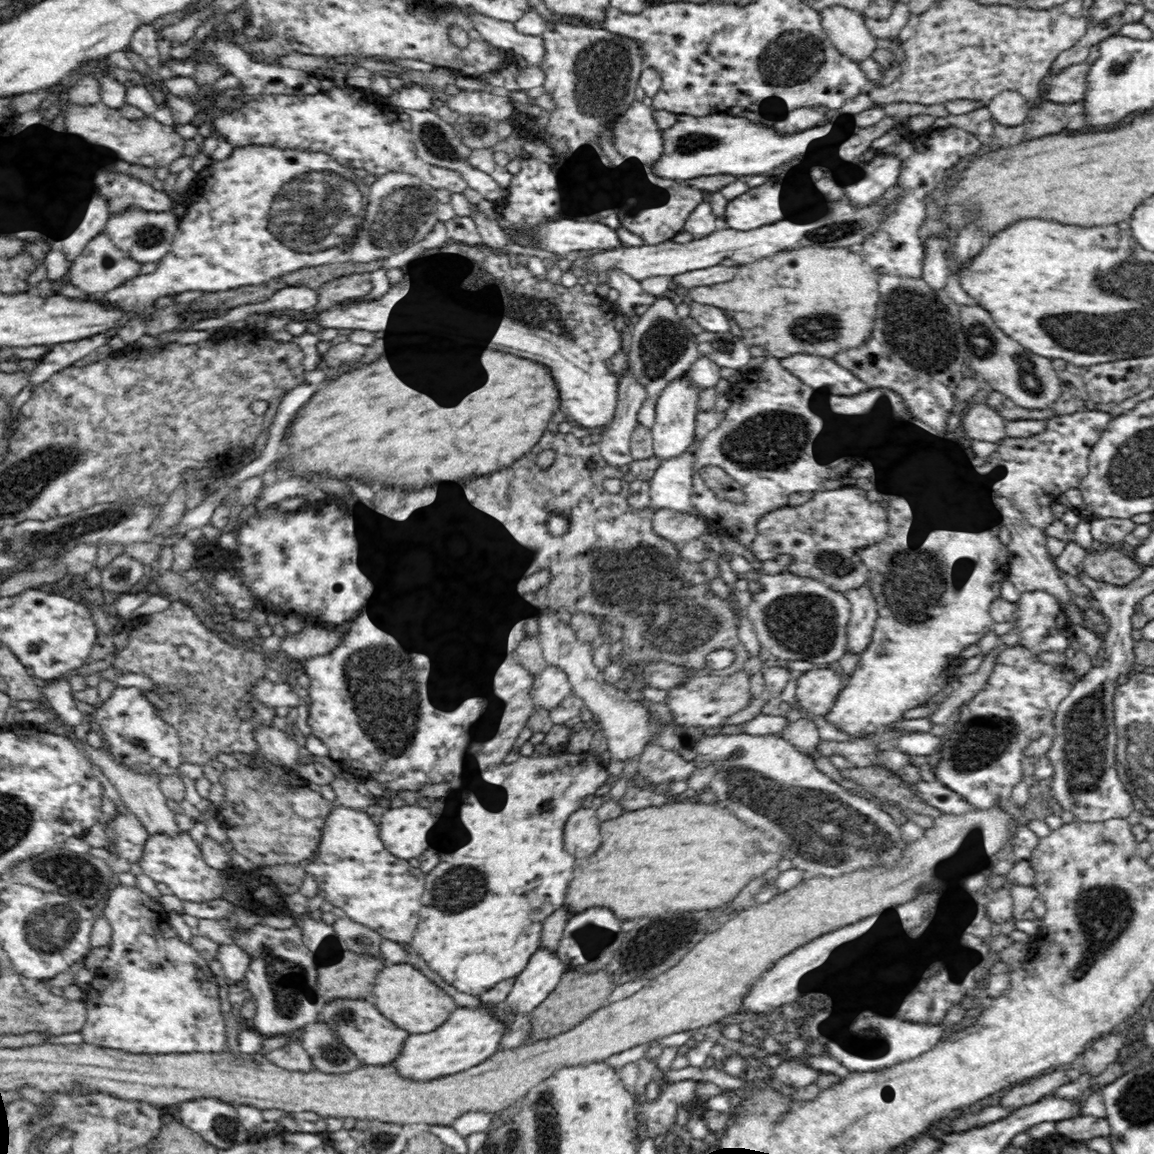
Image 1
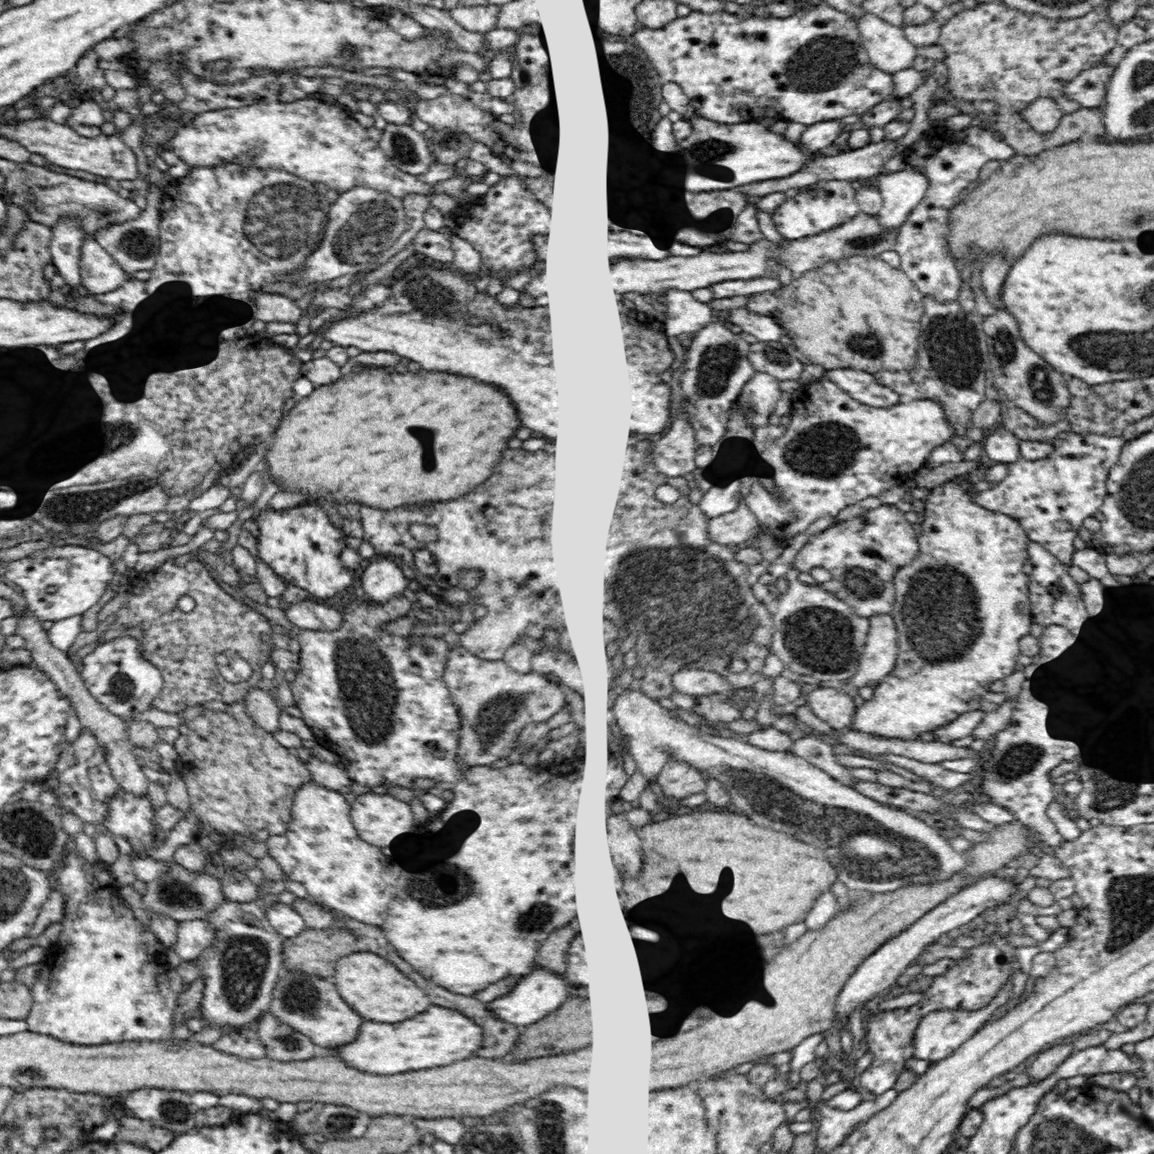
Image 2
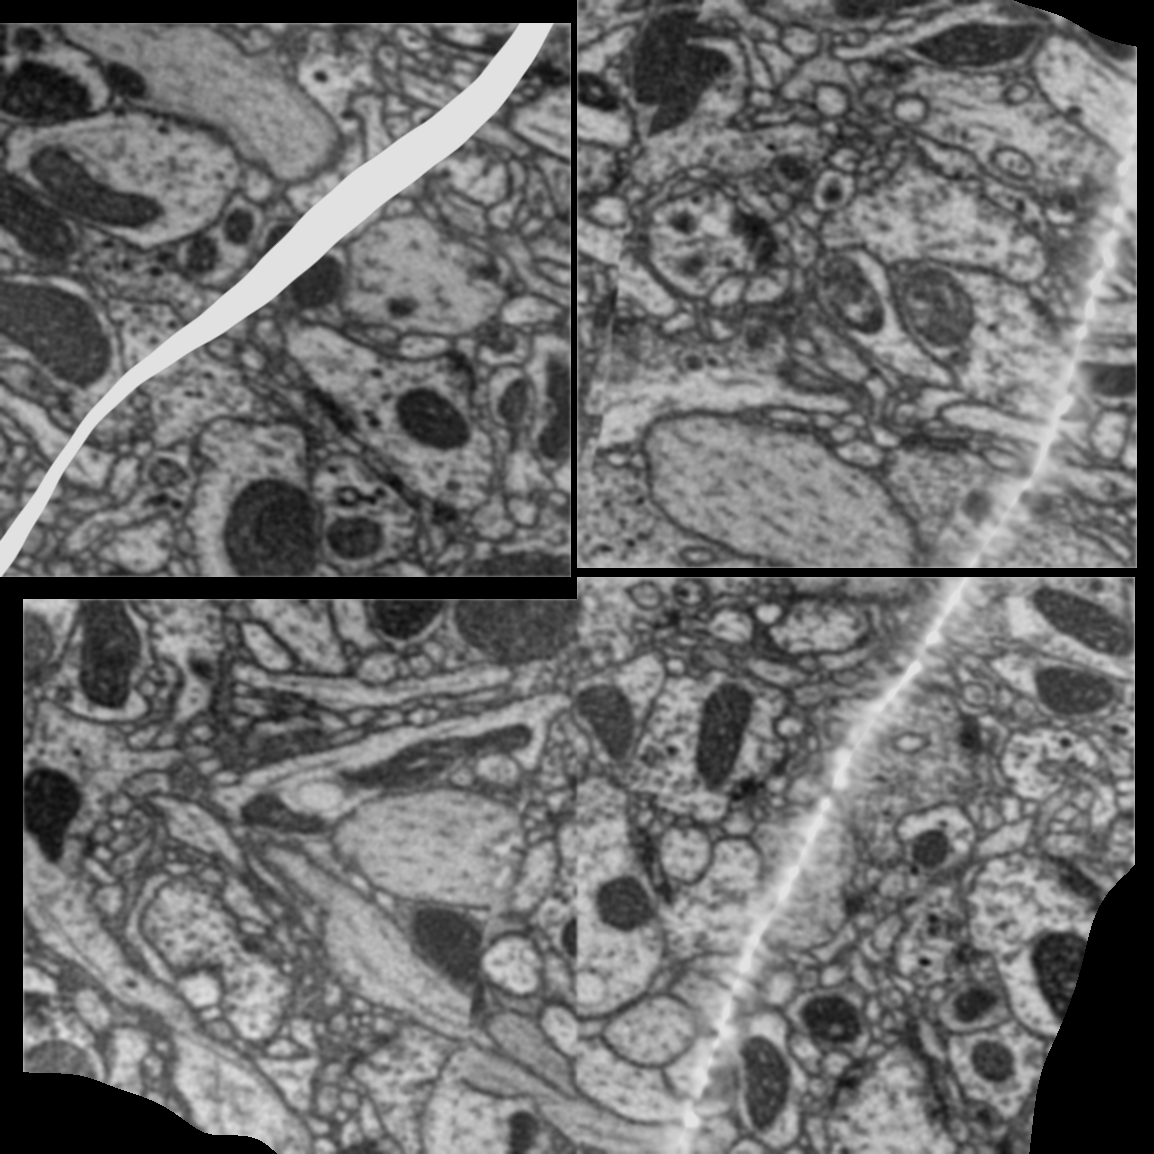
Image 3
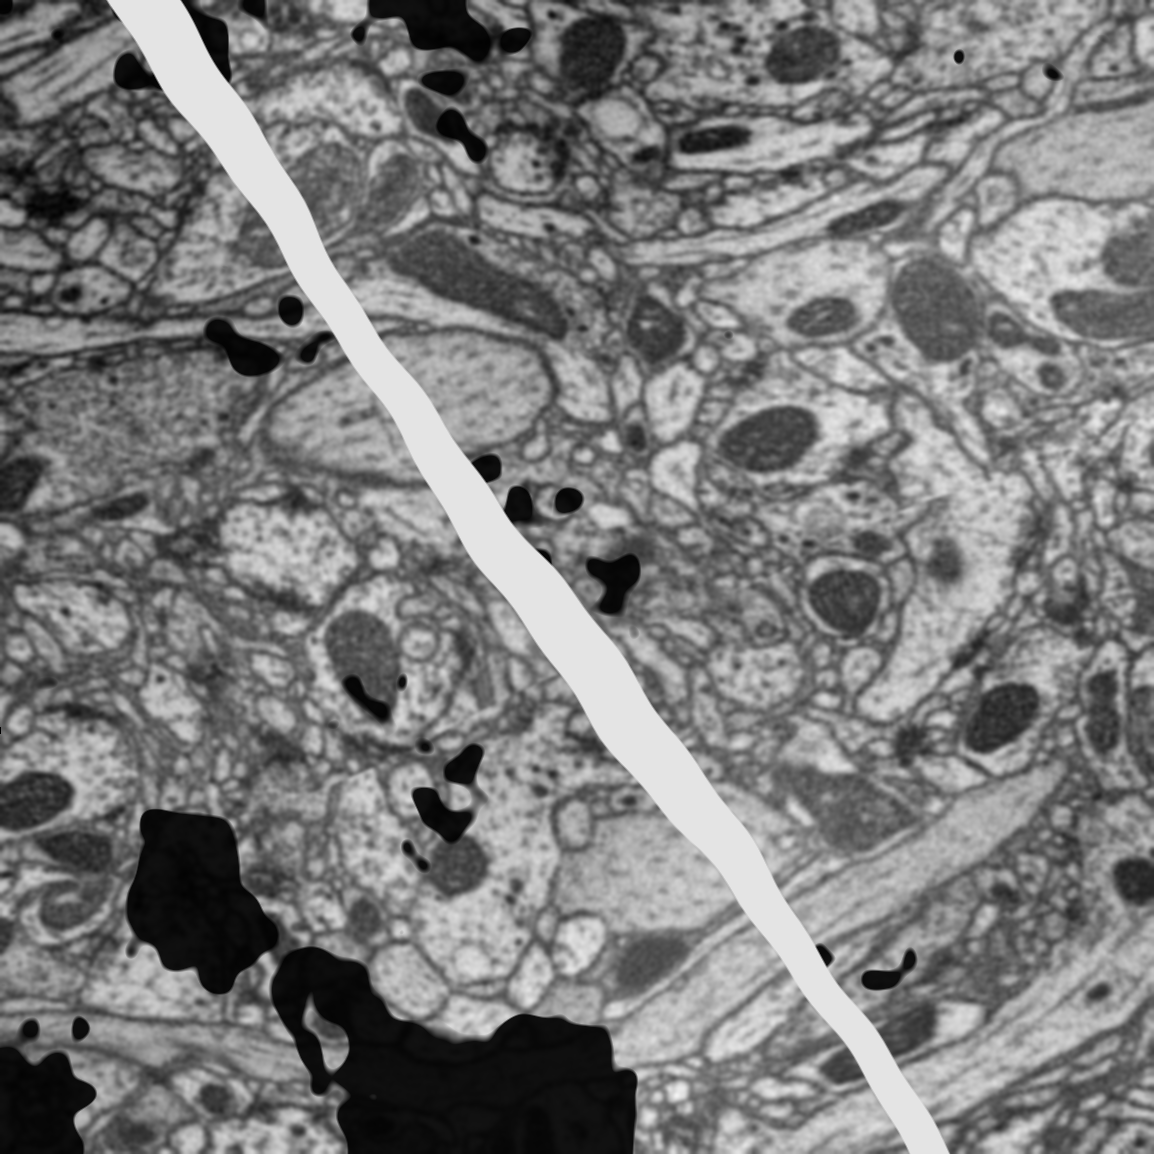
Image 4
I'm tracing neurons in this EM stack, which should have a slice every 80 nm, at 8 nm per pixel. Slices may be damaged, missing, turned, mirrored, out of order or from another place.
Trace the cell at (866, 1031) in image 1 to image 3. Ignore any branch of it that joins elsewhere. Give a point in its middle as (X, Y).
(200, 989)

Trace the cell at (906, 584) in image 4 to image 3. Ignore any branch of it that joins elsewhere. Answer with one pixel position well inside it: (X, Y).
(353, 626)

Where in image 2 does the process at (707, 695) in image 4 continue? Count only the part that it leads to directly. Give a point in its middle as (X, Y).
(676, 779)

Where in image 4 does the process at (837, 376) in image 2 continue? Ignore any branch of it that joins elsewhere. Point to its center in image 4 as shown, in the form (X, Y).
(970, 547)

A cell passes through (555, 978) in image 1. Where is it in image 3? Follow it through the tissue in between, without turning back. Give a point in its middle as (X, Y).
(562, 1029)

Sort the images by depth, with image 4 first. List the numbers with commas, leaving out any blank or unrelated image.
4, 1, 2, 3

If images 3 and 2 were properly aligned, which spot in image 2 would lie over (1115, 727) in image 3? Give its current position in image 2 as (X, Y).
(11, 535)

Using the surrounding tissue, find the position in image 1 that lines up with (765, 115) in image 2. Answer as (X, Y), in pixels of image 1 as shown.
(734, 106)

